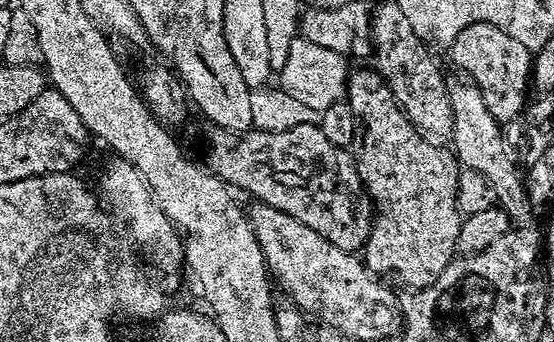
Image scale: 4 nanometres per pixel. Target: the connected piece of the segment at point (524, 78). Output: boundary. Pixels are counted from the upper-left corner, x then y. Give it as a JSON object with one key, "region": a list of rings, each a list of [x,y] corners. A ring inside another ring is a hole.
{"region":[[[475,22],[467,26],[467,30],[459,30],[459,34],[448,45],[447,52],[457,68],[462,68],[464,75],[483,94],[483,102],[487,110],[499,122],[513,120],[527,103],[529,88],[531,89],[531,49],[523,46],[523,42],[515,42],[507,30],[495,26],[491,22]]]}

